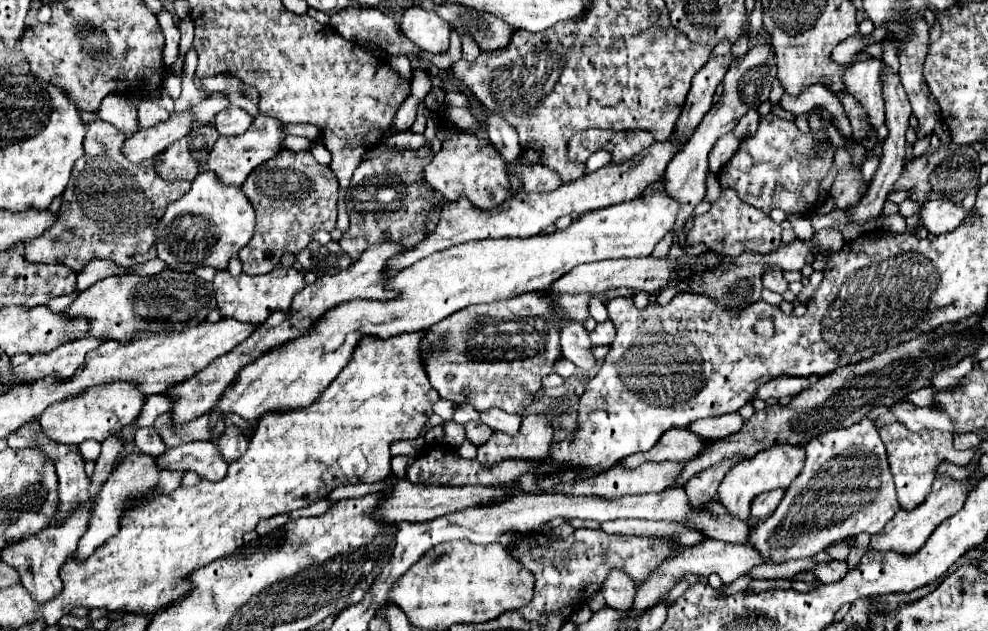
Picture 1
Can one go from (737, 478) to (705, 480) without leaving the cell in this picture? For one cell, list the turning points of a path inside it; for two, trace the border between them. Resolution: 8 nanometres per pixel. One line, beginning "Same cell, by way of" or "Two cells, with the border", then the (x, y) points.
Two cells, with the border (717, 497), (717, 490), (720, 486), (720, 483), (725, 479), (725, 476), (732, 470), (732, 467), (735, 467), (740, 461), (743, 461), (744, 457)

